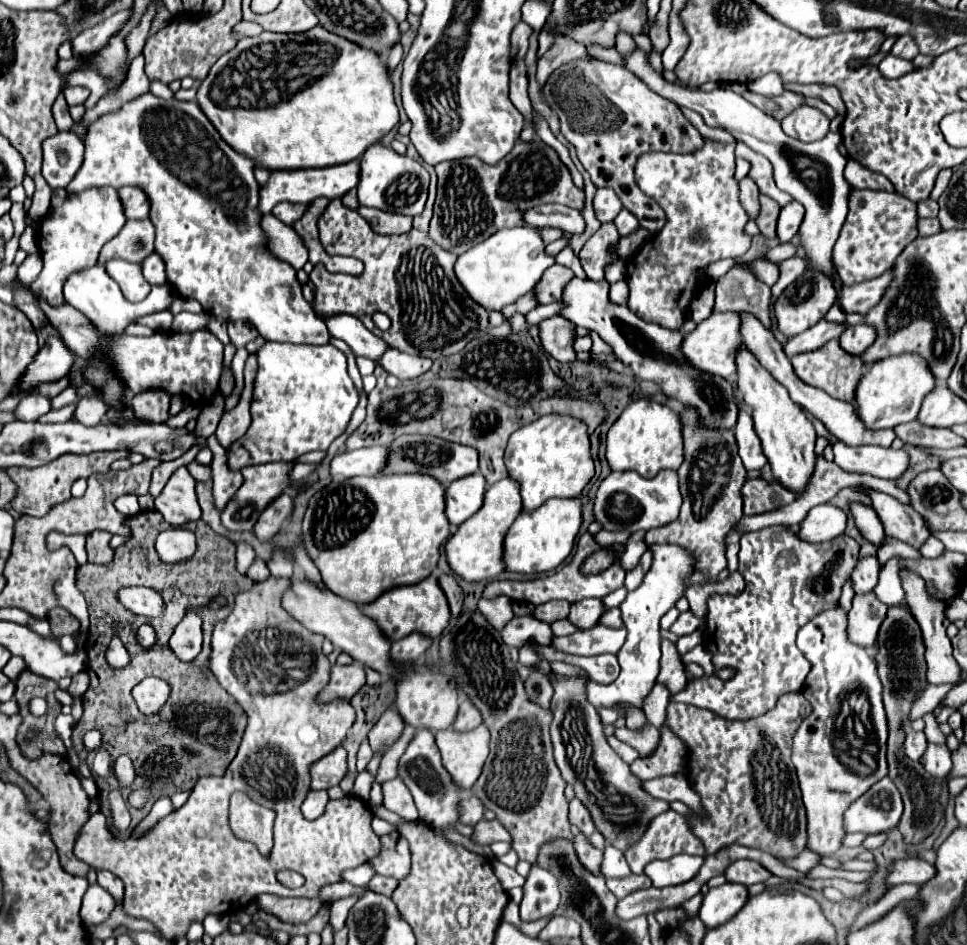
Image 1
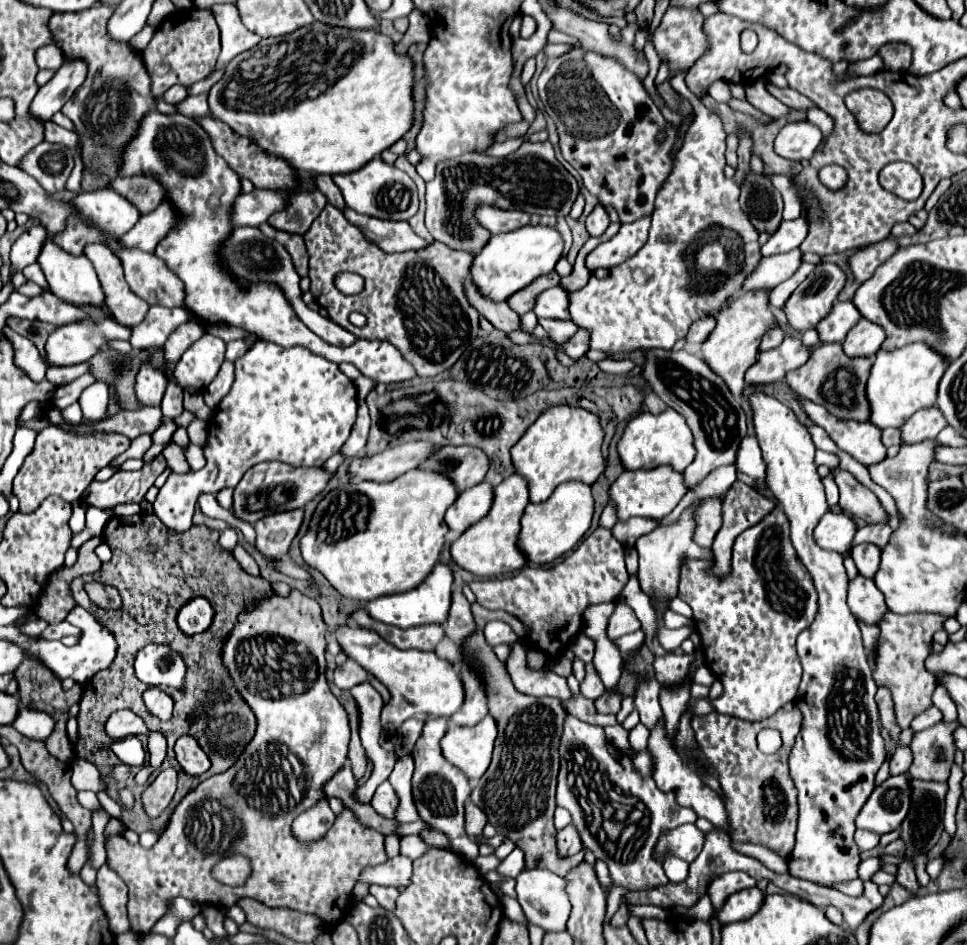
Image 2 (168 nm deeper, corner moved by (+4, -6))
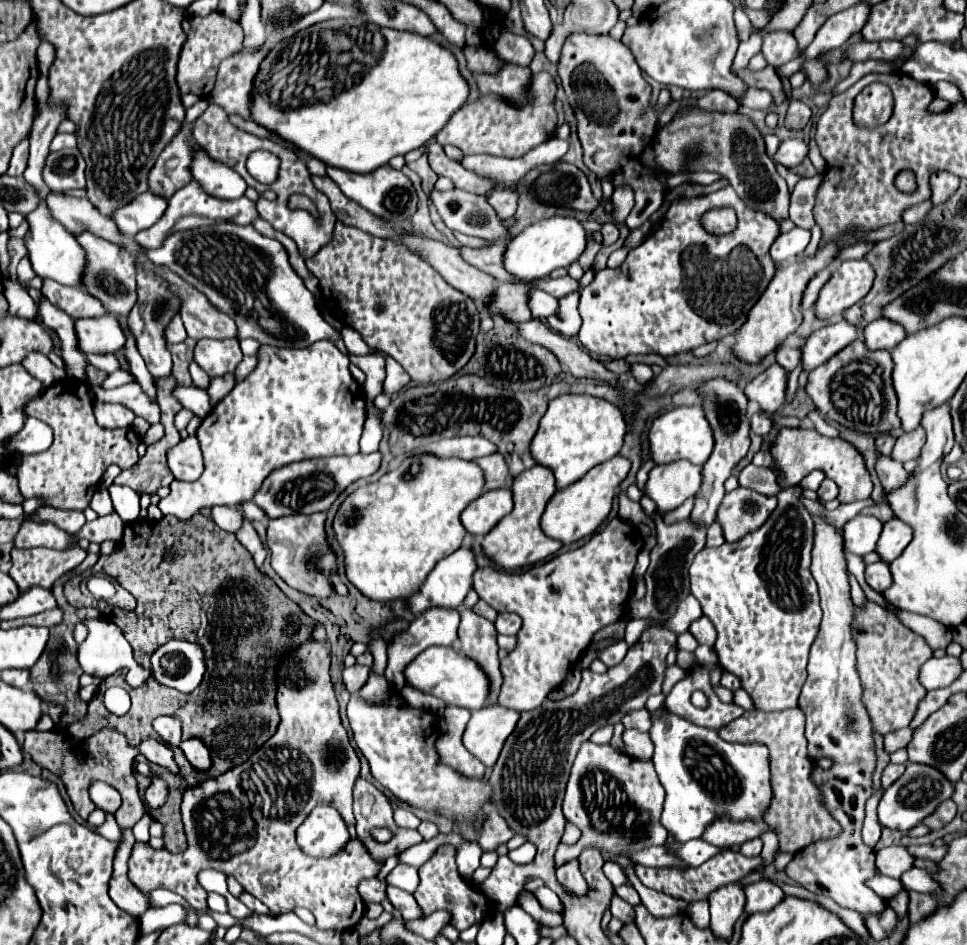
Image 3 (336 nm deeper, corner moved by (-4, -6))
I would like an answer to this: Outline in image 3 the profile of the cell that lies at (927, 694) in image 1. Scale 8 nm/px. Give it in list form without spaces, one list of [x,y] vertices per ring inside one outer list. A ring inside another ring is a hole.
[[[880,788],[875,792],[865,806],[865,824],[862,827],[862,840],[865,845],[874,848],[877,844],[877,840],[881,837],[881,825],[877,818],[877,805],[884,790]]]

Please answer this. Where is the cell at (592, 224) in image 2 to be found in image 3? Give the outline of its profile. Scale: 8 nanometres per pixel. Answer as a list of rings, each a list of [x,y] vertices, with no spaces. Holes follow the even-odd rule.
[[[603,224],[601,236],[603,236],[603,246],[611,246],[619,238],[619,228],[615,224]]]

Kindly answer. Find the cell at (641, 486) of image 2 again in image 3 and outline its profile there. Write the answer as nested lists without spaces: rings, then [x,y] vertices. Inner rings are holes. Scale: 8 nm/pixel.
[[[687,460],[659,464],[649,472],[645,494],[655,500],[659,512],[669,512],[681,506],[689,496],[699,492],[703,482],[703,466],[695,466]]]

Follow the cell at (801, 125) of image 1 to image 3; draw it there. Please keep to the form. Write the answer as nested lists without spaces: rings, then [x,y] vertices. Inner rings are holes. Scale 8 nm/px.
[[[787,138],[779,144],[773,160],[775,164],[781,164],[785,168],[795,168],[803,162],[803,158],[807,158],[809,146],[805,140],[795,140],[795,138]]]

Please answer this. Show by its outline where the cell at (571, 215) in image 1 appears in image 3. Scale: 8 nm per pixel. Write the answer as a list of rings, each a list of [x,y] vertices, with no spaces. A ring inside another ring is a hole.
[[[433,188],[429,200],[437,208],[439,216],[447,228],[485,240],[497,240],[507,236],[507,228],[497,218],[495,210],[487,204],[485,196],[475,196],[459,188],[451,192],[441,192]]]

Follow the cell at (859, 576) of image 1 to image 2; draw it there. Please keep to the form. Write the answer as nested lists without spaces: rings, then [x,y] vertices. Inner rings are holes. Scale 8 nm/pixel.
[[[859,544],[851,550],[851,558],[853,558],[859,574],[865,578],[875,576],[877,568],[879,568],[879,556],[881,556],[881,550],[873,544]]]

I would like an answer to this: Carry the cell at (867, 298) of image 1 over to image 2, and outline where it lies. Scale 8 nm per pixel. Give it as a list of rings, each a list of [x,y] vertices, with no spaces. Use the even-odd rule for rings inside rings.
[[[851,300],[835,302],[829,316],[825,316],[815,328],[825,342],[843,342],[847,332],[861,320],[861,312]]]

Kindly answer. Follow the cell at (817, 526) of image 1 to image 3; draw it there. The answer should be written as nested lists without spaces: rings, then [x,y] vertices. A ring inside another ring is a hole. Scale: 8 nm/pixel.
[[[857,514],[843,528],[847,550],[851,550],[857,556],[865,556],[869,552],[875,552],[877,540],[881,536],[881,528],[883,528],[883,524],[875,516]]]

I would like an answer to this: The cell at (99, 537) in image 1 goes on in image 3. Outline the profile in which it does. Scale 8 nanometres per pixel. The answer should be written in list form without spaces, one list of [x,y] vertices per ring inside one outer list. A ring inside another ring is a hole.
[[[61,579],[53,586],[53,592],[57,596],[57,606],[63,610],[63,622],[53,626],[49,630],[49,642],[43,652],[43,656],[35,662],[31,668],[31,678],[33,678],[33,690],[39,698],[45,702],[55,702],[65,706],[65,716],[61,720],[61,728],[67,728],[67,724],[81,720],[87,714],[87,702],[79,698],[79,676],[83,674],[79,662],[77,662],[77,642],[73,638],[73,630],[77,622],[83,622],[87,618],[101,618],[101,612],[95,608],[73,608],[65,599],[63,585],[65,580]]]

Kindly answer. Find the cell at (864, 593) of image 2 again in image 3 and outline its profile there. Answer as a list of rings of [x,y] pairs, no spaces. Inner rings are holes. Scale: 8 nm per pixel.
[[[889,562],[869,564],[869,566],[865,568],[865,578],[867,578],[867,584],[869,584],[873,590],[885,592],[887,586],[893,582],[891,570],[889,570]]]

